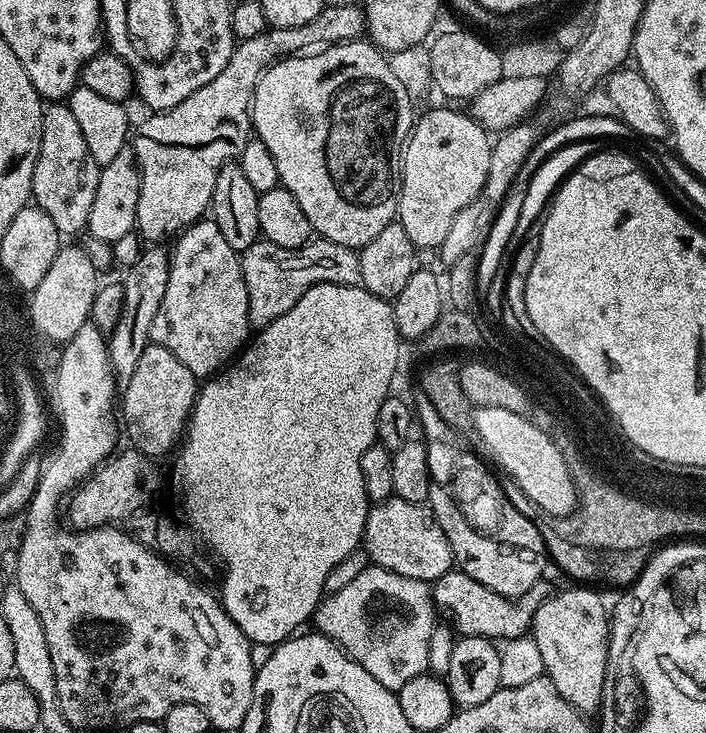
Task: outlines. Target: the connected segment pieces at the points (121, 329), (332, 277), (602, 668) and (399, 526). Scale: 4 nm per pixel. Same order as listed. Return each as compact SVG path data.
M160 244L151 245L143 249L133 267L125 269L121 284L123 286L122 317L118 320L115 330L108 336L108 357L111 360L112 371L115 377L126 382L137 366L145 346L149 341L150 326L153 325L154 316L162 304L163 295L166 294L166 284L169 281L169 251Z
M260 238L240 253L240 265L250 298L250 322L256 330L286 314L315 284L360 284L359 251L323 238L313 238L301 248L274 246L274 242Z
M568 586L565 592L553 591L547 600L543 600L532 619L530 637L538 646L542 654L543 675L547 676L550 682L554 682L554 690L570 702L579 712L592 714L592 711L600 704L604 696L604 683L609 683L608 667L608 625L610 623L610 612L600 601L599 591L588 586Z
M395 494L369 507L362 548L373 565L405 578L434 582L454 568L450 542L431 507L406 502Z

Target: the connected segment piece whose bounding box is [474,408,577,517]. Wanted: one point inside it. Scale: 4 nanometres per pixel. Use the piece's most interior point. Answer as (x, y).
(521, 450)

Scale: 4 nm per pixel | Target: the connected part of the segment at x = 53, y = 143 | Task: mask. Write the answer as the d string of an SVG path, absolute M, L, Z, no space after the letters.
M66 102L49 103L42 114L42 142L34 166L32 200L35 207L42 209L54 221L54 226L58 226L61 237L68 238L87 229L100 170L101 165L94 162L86 146L74 110L70 110Z

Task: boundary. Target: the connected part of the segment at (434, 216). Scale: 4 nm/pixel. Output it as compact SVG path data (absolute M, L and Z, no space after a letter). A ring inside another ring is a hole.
M432 108L415 117L412 131L402 148L402 175L398 180L398 223L410 237L413 248L436 250L446 234L455 215L480 190L486 182L493 141L489 133L467 111L455 112L452 108Z

